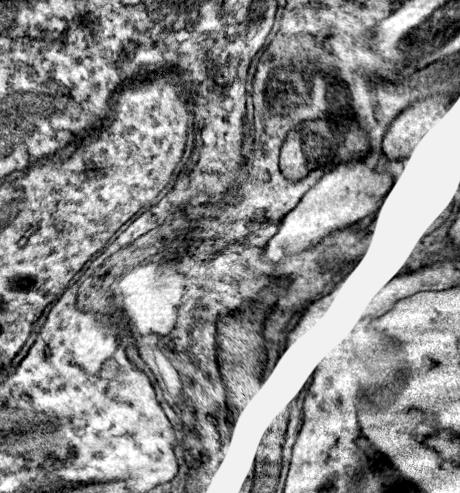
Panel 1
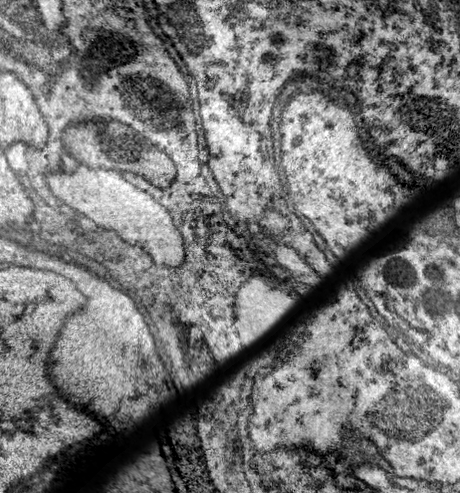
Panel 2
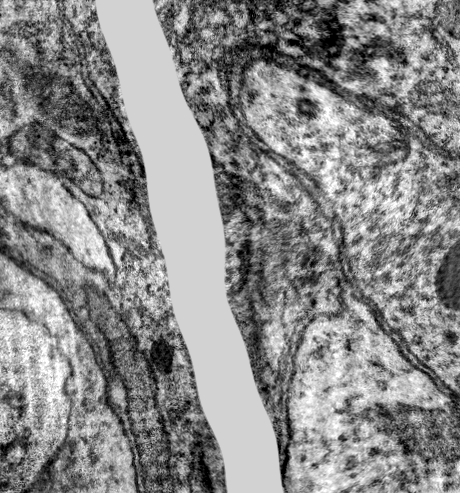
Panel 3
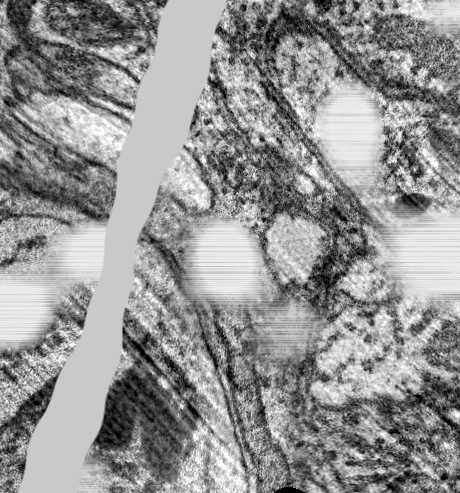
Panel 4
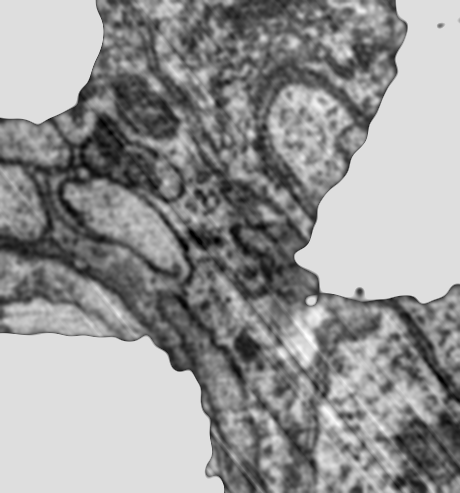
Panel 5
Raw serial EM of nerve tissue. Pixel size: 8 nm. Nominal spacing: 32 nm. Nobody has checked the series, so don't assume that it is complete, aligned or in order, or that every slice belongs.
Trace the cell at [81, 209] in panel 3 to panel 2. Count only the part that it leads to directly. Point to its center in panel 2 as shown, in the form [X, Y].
[118, 207]

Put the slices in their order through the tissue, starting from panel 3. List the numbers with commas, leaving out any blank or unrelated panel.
3, 5, 1, 4, 2

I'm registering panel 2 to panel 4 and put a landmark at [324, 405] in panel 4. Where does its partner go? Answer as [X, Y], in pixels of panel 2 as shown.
[257, 455]

